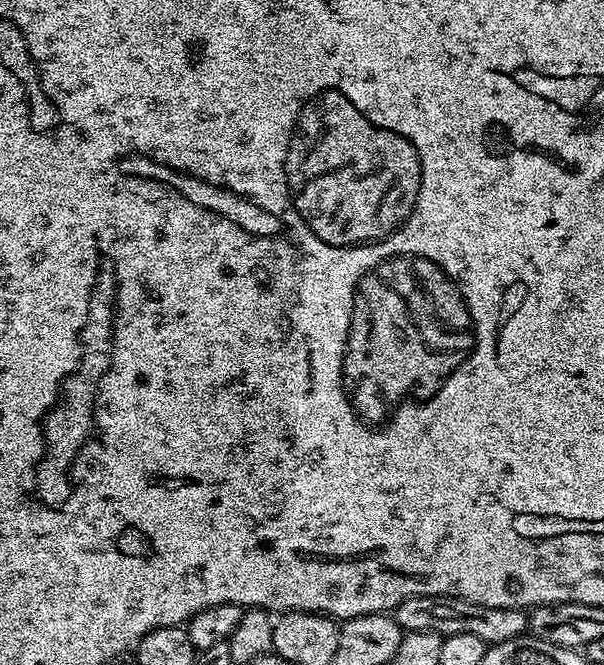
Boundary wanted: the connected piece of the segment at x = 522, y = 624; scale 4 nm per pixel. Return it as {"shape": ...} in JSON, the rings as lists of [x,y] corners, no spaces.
{"shape":[[[415,596],[406,598],[394,610],[396,620],[404,632],[439,632],[441,637],[454,634],[478,634],[491,646],[525,635],[530,628],[530,616],[522,608],[495,608],[482,606],[457,596]]]}

